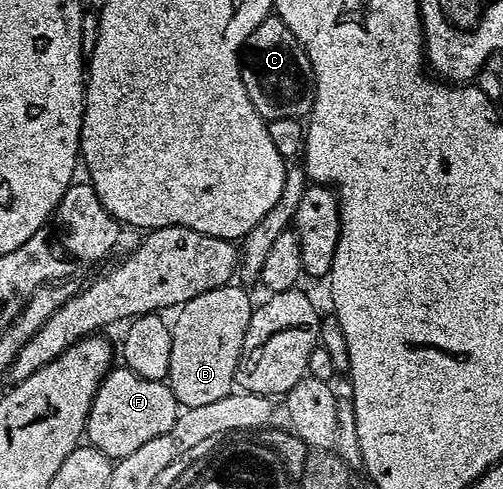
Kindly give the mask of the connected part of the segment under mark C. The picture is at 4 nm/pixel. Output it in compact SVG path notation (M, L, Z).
M271 16L248 36L242 55L242 79L248 88L248 100L267 123L285 118L305 119L314 106L314 69L288 24Z

